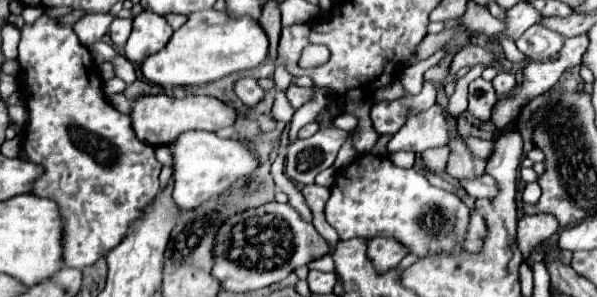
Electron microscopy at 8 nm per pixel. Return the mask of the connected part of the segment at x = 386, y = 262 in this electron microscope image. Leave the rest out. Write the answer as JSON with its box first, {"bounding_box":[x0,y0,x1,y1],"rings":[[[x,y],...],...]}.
{"bounding_box":[369,237,409,273],"rings":[[[375,237],[369,239],[369,259],[375,263],[375,269],[379,273],[397,267],[401,263],[401,259],[409,253],[409,249],[405,245],[399,245],[399,241],[395,239],[387,239],[387,237]]]}

